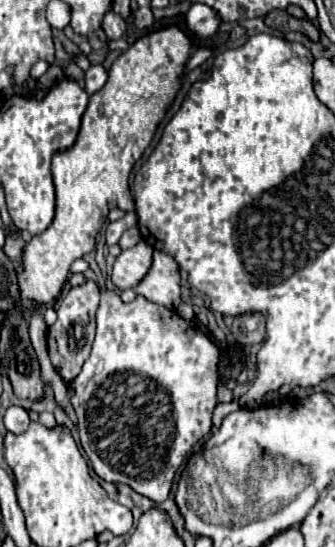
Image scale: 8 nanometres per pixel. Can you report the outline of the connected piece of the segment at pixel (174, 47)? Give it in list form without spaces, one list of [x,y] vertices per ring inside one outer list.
[[[165,28],[157,32],[149,32],[143,38],[139,38],[127,52],[123,52],[111,66],[107,84],[95,92],[89,98],[87,110],[83,112],[81,118],[81,128],[79,136],[73,146],[65,148],[63,152],[55,152],[51,160],[51,174],[53,174],[53,184],[55,184],[55,218],[49,224],[49,228],[37,236],[33,236],[25,248],[23,248],[23,268],[17,272],[17,282],[19,282],[19,308],[29,314],[33,308],[33,302],[39,306],[51,304],[57,300],[63,284],[67,282],[69,268],[71,264],[91,252],[95,248],[95,236],[101,230],[101,226],[107,220],[107,212],[111,208],[121,208],[125,212],[133,210],[133,198],[129,192],[129,174],[133,164],[141,158],[143,150],[149,146],[157,124],[165,116],[167,106],[173,102],[175,92],[179,90],[181,84],[181,74],[183,66],[189,60],[191,52],[191,40],[189,36],[177,28]]]

